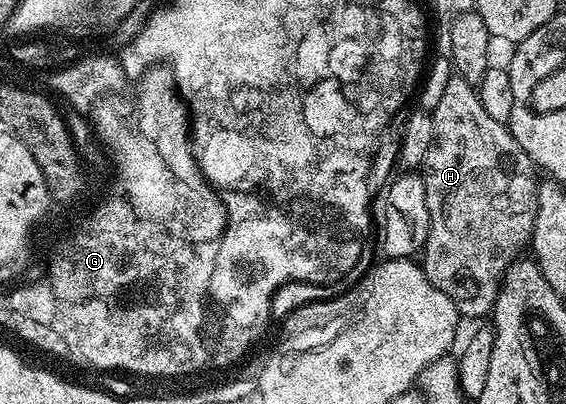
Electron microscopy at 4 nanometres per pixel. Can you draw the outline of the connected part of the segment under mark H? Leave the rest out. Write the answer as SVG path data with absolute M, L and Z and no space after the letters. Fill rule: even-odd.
M452 74L449 85L445 85L445 90L441 93L441 101L437 101L434 111L431 112L431 120L433 121L433 145L429 145L429 153L421 168L425 185L425 205L429 205L429 237L421 252L421 266L425 277L429 277L429 281L437 285L437 289L441 289L441 293L445 293L449 301L453 301L453 305L464 320L479 319L482 315L492 314L495 298L499 295L499 289L503 285L503 274L511 268L512 263L520 258L519 250L522 247L524 250L530 244L533 221L537 221L537 189L541 179L537 174L535 164L525 153L525 149L521 149L521 145L517 145L517 141L511 136L508 124L493 121L493 117L485 113L485 105L481 105L477 87L463 80L459 74Z

